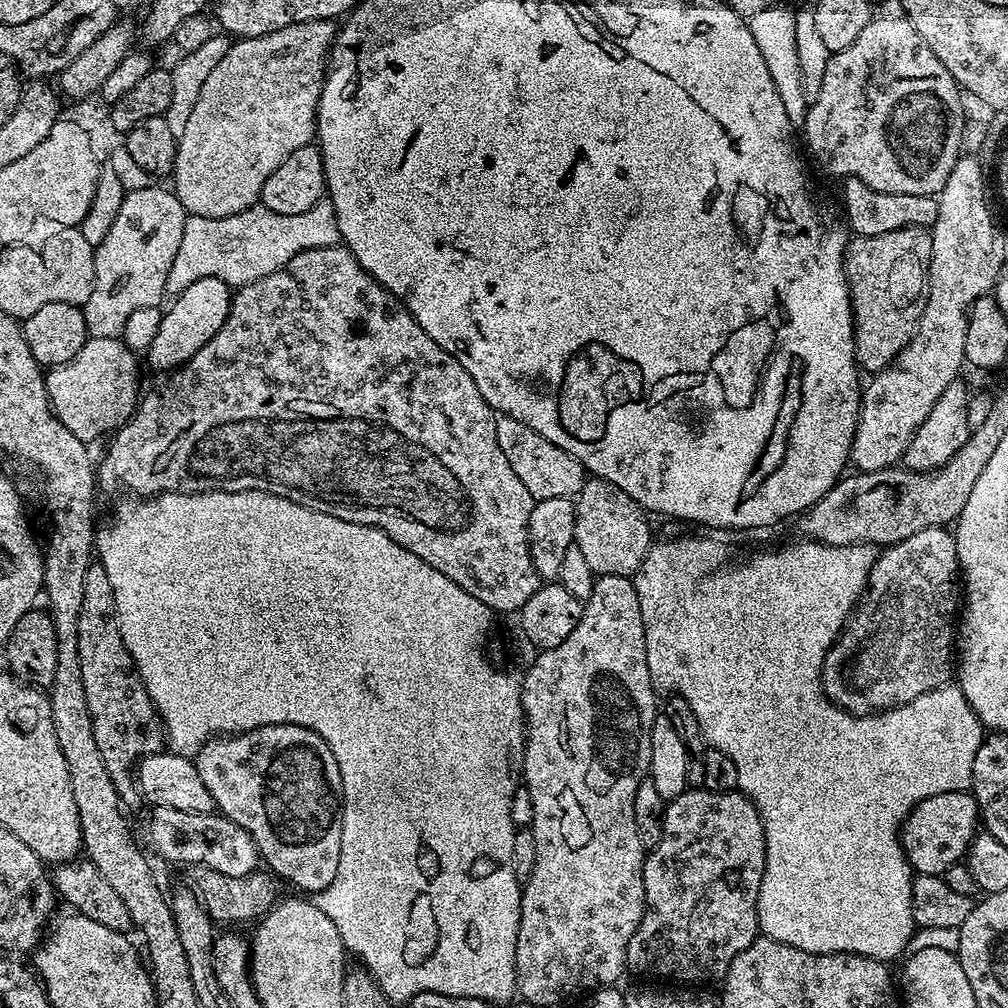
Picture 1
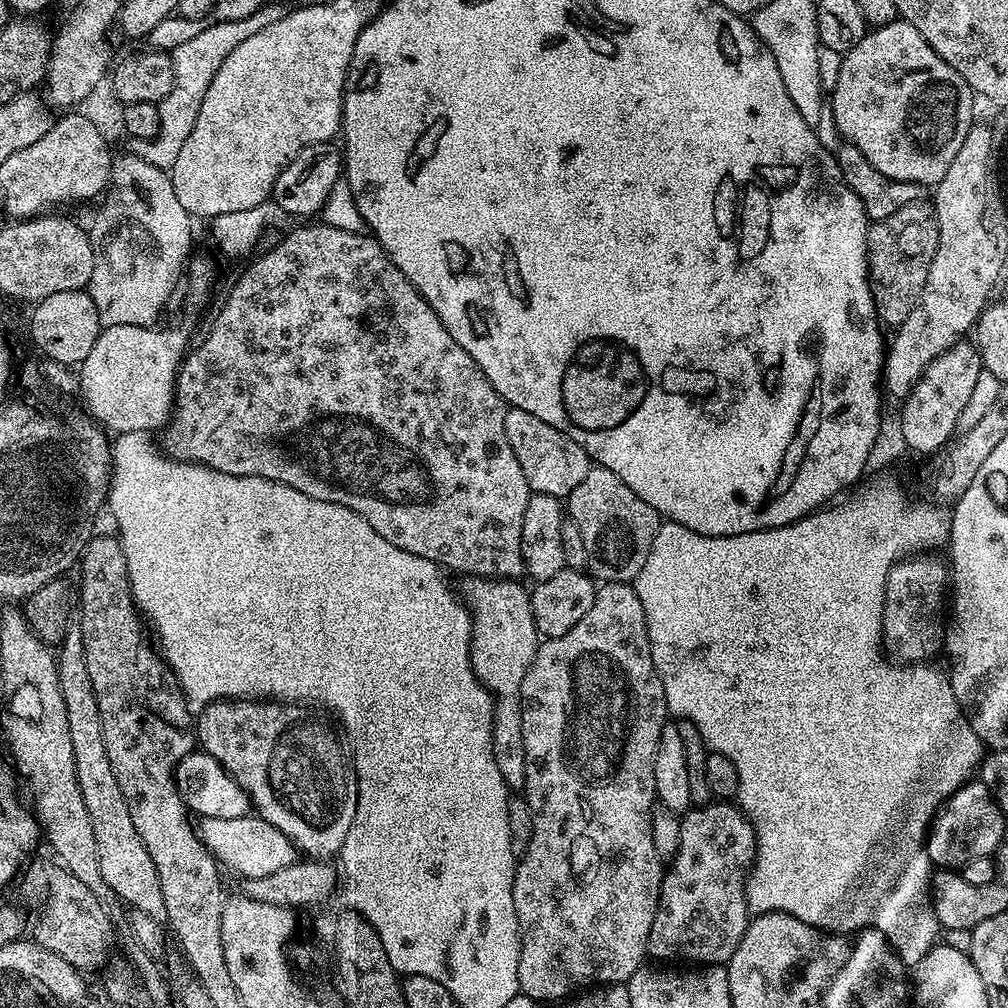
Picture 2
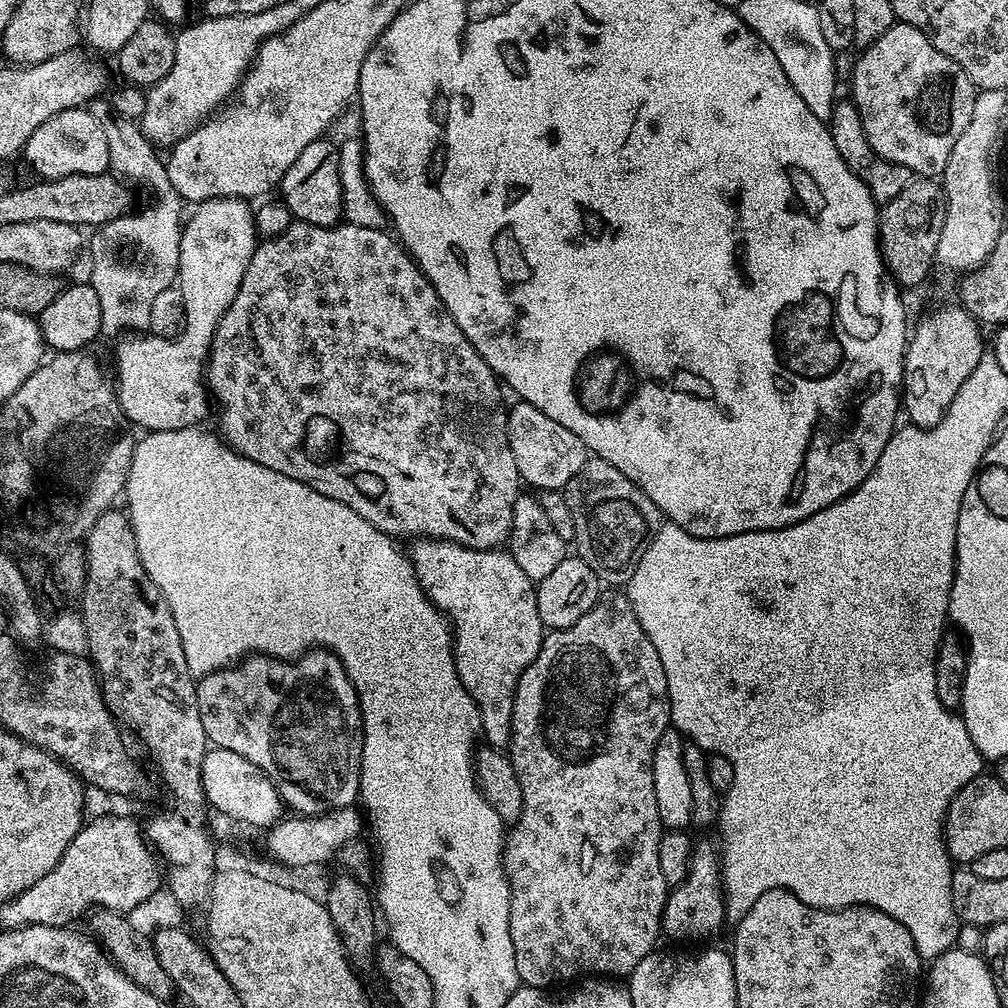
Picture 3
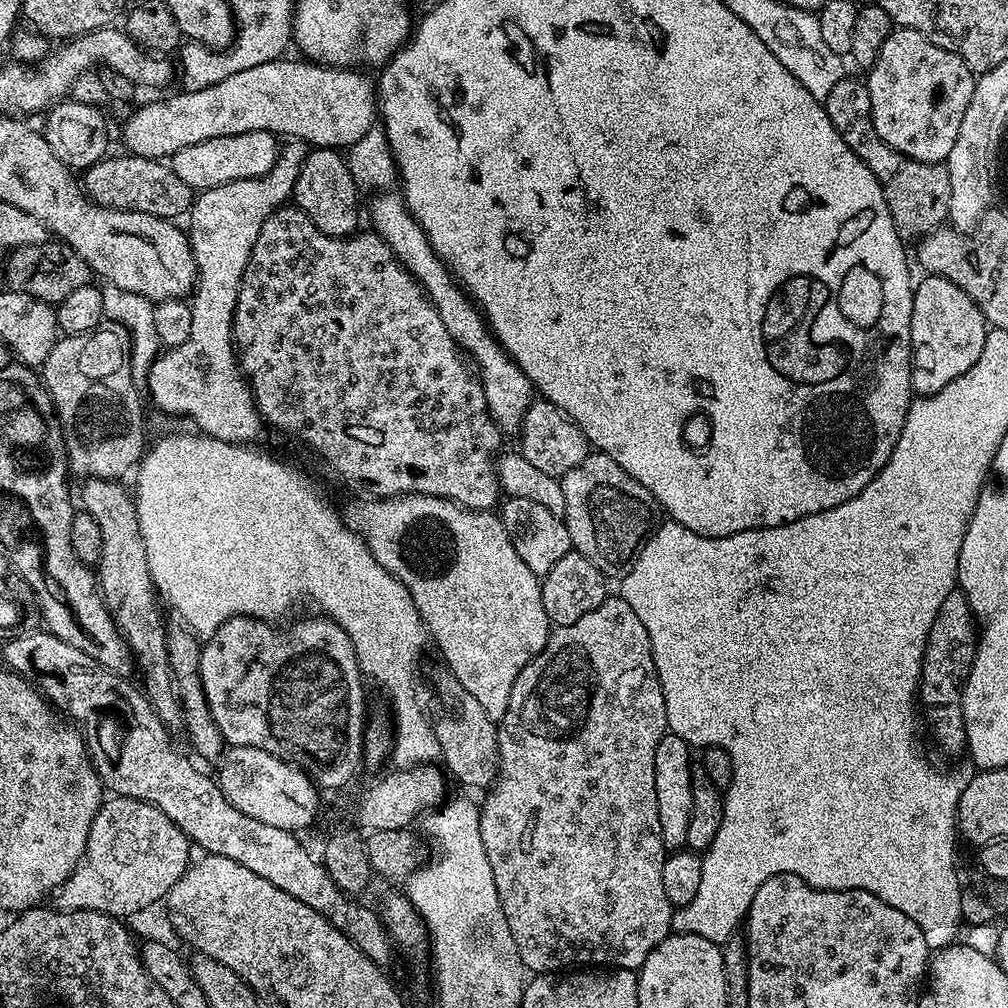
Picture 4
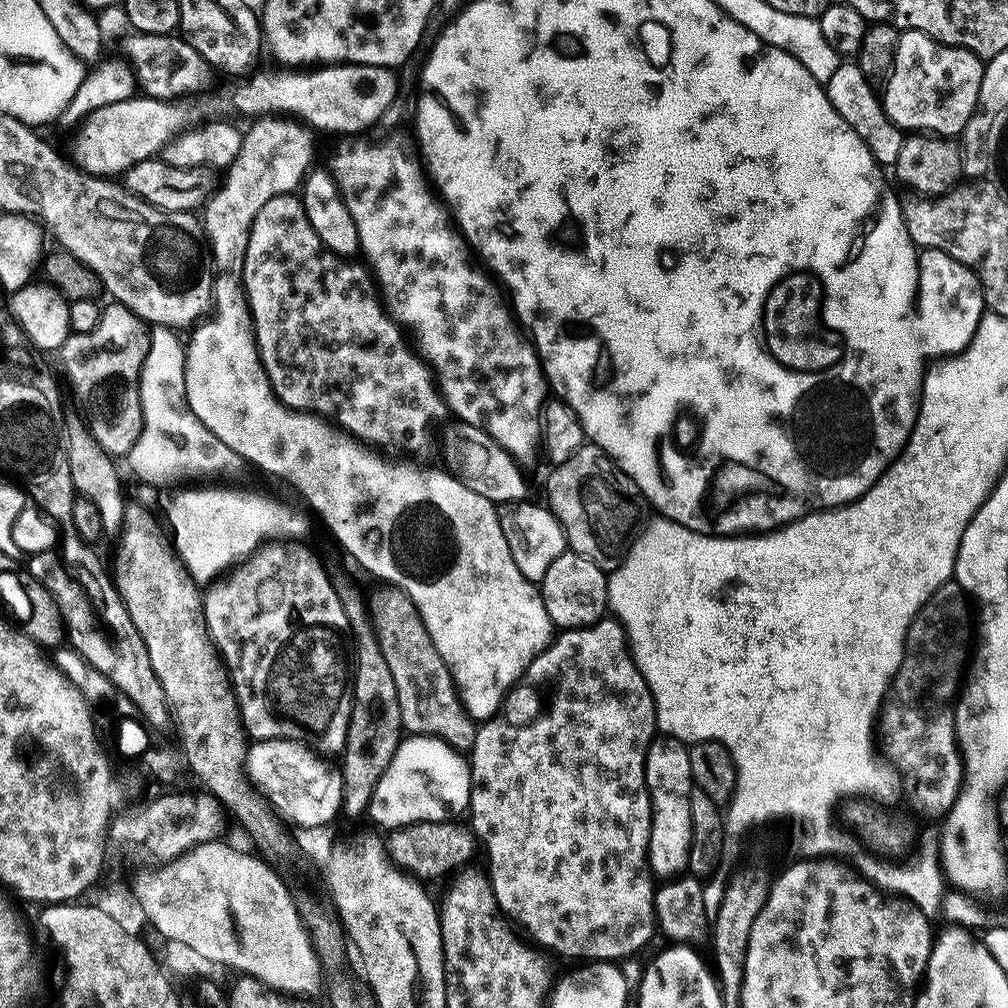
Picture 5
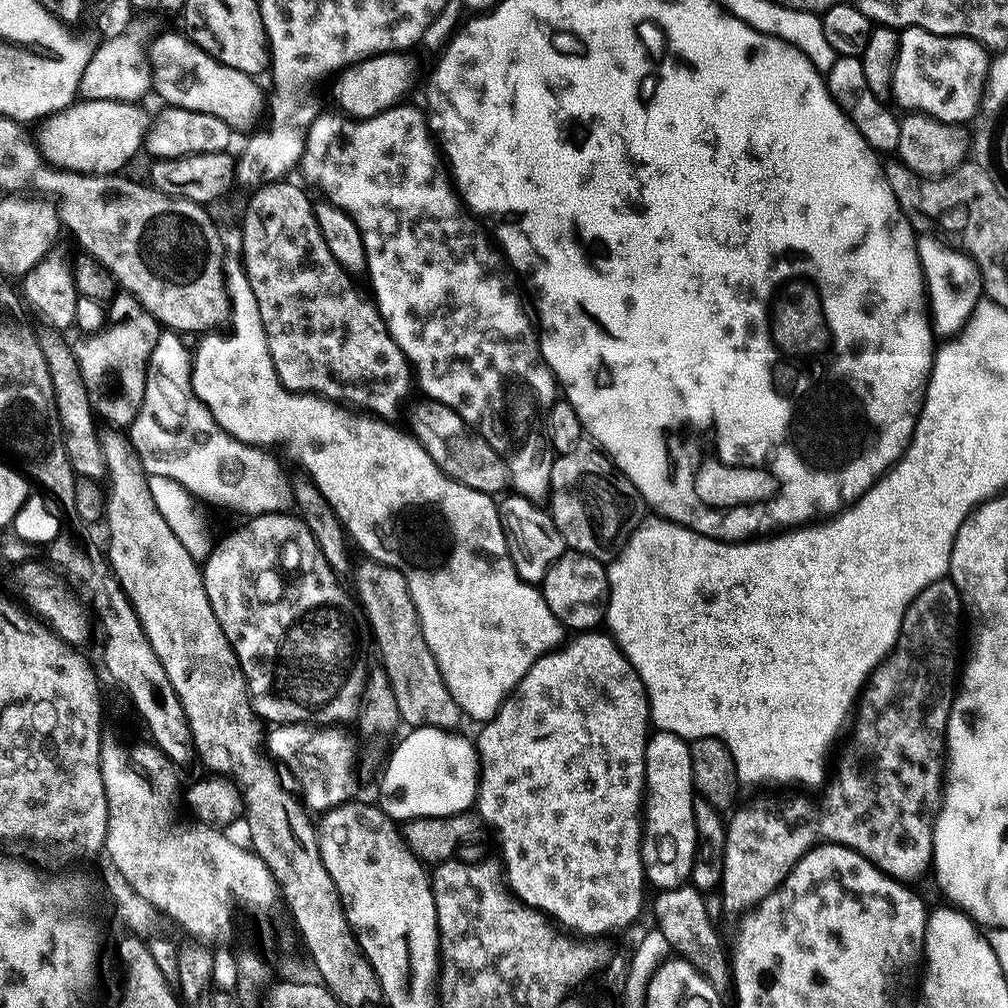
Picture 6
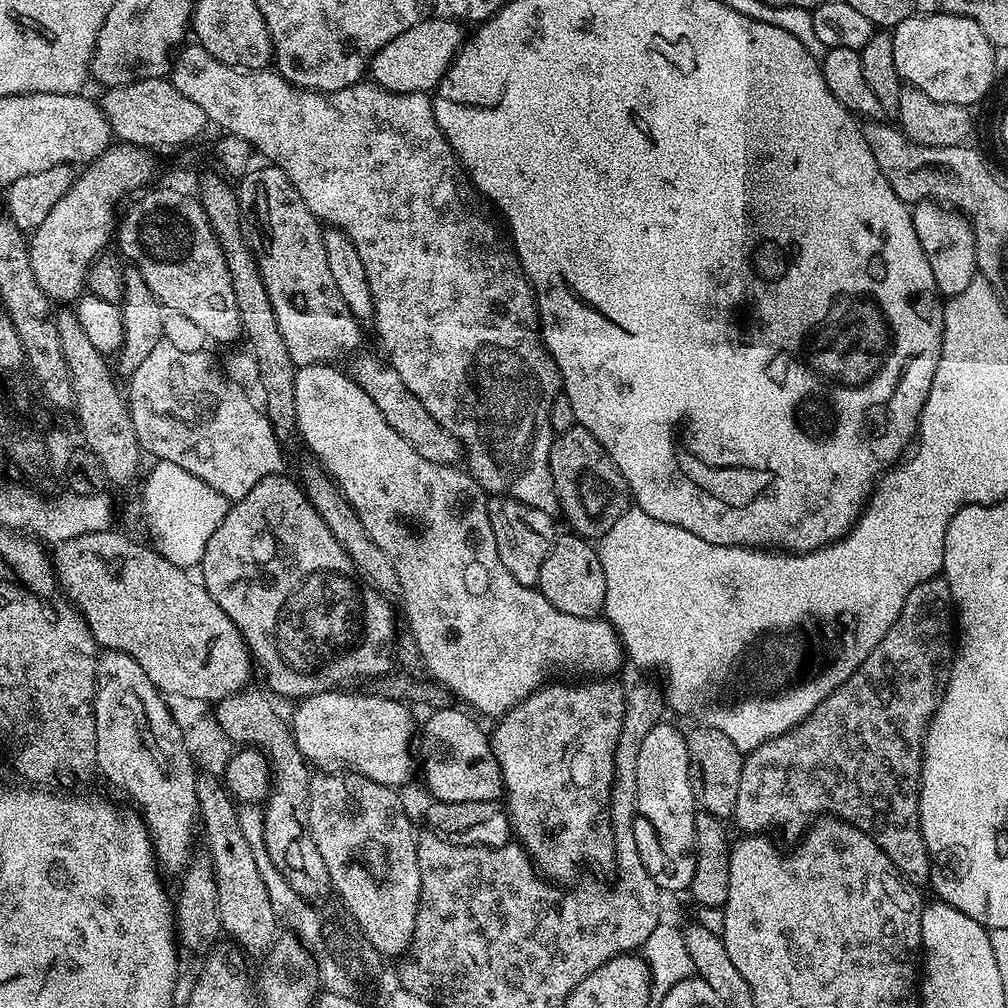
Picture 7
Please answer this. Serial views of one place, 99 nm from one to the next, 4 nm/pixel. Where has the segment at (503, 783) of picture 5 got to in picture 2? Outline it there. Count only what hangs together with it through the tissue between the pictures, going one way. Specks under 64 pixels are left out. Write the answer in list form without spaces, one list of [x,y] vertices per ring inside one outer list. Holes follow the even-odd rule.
[[[604,582],[597,587],[596,601],[586,614],[582,614],[582,619],[566,634],[554,636],[545,639],[537,648],[534,654],[534,662],[530,662],[530,670],[526,670],[526,678],[522,678],[522,690],[520,691],[520,705],[522,706],[522,746],[526,750],[526,782],[524,783],[523,795],[528,801],[532,811],[532,821],[534,830],[532,831],[532,841],[530,846],[519,857],[515,865],[516,873],[514,874],[514,914],[518,918],[520,927],[520,961],[518,962],[518,982],[520,983],[520,992],[529,996],[532,1000],[547,1002],[547,1000],[560,1000],[563,996],[571,997],[577,990],[588,990],[593,986],[611,986],[613,984],[624,984],[637,970],[645,963],[648,956],[648,939],[650,938],[650,926],[654,922],[654,914],[658,910],[658,898],[660,897],[660,887],[664,877],[665,865],[654,850],[654,836],[650,834],[650,818],[652,817],[653,808],[657,807],[656,787],[654,786],[654,754],[658,750],[658,738],[662,734],[666,721],[670,713],[666,706],[666,694],[662,690],[660,675],[656,672],[654,658],[650,650],[650,638],[646,630],[646,614],[642,610],[642,602],[638,602],[638,594],[635,587],[628,582]]]

